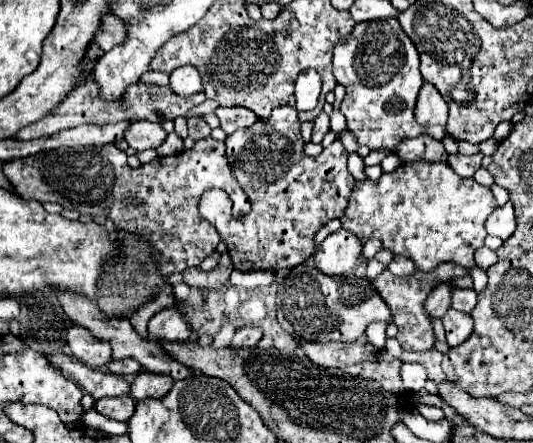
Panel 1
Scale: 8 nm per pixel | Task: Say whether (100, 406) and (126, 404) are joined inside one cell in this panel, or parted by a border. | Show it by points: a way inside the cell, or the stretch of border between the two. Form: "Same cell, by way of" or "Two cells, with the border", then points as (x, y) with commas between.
Same cell, by way of (118, 406)

